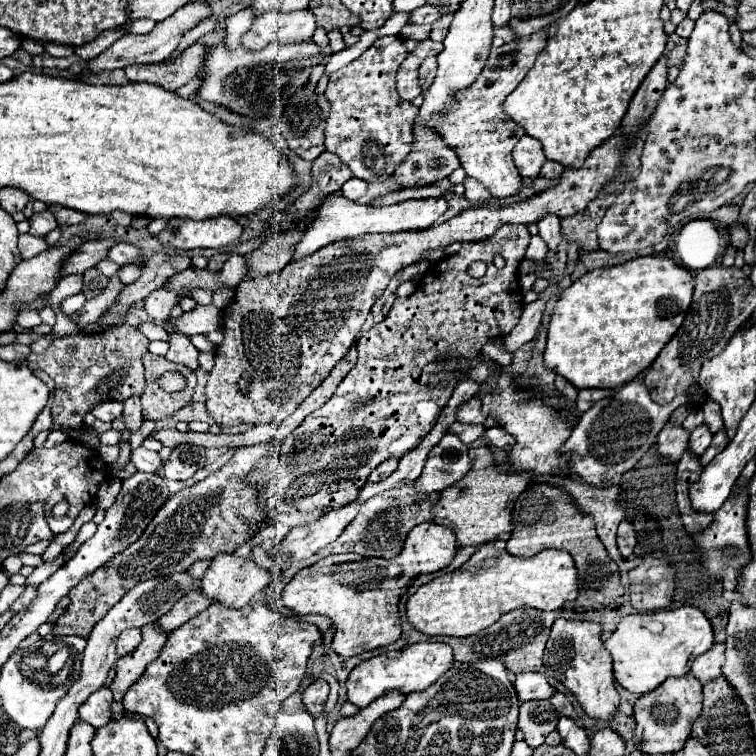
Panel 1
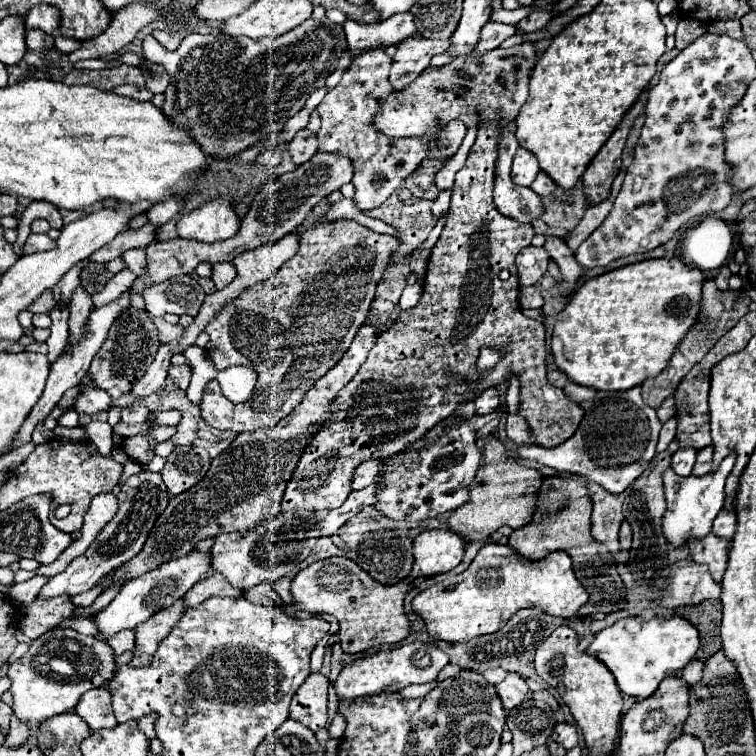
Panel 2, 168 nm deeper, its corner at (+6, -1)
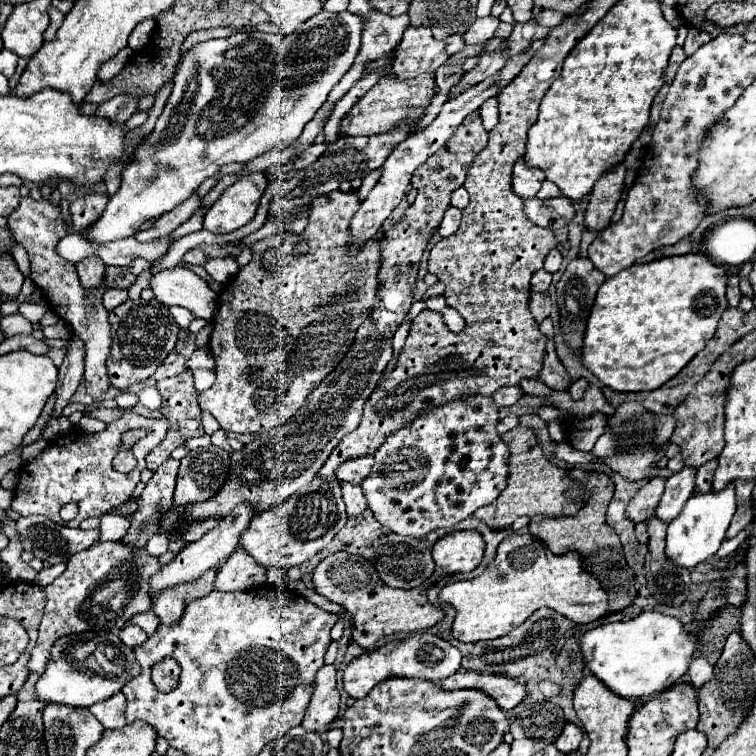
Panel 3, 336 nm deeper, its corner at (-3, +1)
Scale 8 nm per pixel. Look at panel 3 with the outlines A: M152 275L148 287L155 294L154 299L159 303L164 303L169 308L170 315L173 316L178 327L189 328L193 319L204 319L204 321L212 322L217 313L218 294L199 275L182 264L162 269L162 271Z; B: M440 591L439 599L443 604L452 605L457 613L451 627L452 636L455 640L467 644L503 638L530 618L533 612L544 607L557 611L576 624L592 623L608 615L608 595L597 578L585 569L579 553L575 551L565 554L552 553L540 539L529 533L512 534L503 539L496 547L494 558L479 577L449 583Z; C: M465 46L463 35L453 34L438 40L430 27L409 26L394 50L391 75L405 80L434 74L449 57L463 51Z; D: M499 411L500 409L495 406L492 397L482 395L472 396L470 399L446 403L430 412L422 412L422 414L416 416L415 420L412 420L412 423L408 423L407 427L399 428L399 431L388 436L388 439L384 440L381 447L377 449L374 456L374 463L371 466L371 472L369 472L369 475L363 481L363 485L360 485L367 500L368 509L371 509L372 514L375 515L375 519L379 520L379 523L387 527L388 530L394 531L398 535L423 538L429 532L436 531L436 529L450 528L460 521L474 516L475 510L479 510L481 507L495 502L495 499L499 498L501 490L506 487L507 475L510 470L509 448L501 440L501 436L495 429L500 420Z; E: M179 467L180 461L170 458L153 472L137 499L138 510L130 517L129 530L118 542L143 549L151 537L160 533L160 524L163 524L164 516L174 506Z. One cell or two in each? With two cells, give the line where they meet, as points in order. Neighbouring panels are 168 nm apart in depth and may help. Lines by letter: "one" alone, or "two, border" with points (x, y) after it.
A: two, border (169, 308), (172, 305), (181, 306), (186, 308), (196, 318)
B: one
C: one
D: one
E: one

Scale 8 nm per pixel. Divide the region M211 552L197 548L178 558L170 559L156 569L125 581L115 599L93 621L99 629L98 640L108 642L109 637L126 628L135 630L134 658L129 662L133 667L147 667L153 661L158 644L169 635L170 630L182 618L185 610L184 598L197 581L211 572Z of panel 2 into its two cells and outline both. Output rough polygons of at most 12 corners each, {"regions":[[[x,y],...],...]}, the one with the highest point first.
{"regions":[[[195,548],[125,581],[94,616],[109,637],[185,598],[211,572]],[[184,598],[135,630],[133,667],[147,667],[182,618]]]}

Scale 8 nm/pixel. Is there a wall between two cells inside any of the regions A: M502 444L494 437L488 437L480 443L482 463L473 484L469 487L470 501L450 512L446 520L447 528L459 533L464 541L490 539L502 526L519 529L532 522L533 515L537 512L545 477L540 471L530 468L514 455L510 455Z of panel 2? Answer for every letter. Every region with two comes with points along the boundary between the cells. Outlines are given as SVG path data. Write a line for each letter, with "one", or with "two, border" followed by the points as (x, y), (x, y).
A: one

